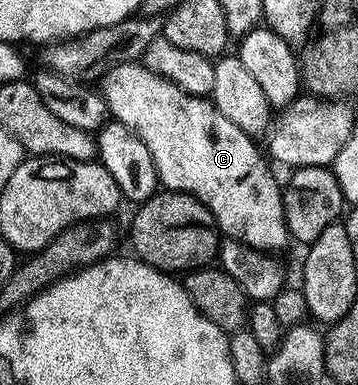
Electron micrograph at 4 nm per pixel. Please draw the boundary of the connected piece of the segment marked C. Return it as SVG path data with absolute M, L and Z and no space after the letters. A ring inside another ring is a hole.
M140 61L123 63L107 71L102 80L102 94L108 102L109 116L115 122L126 125L126 129L133 131L144 142L146 149L150 149L150 157L154 157L154 169L161 188L193 195L198 202L206 205L217 228L227 238L245 243L254 251L280 253L276 251L290 243L288 226L284 220L281 180L272 176L265 152L256 148L257 140L238 129L238 125L230 121L230 117L222 117L211 98L186 93L170 80L155 75Z

